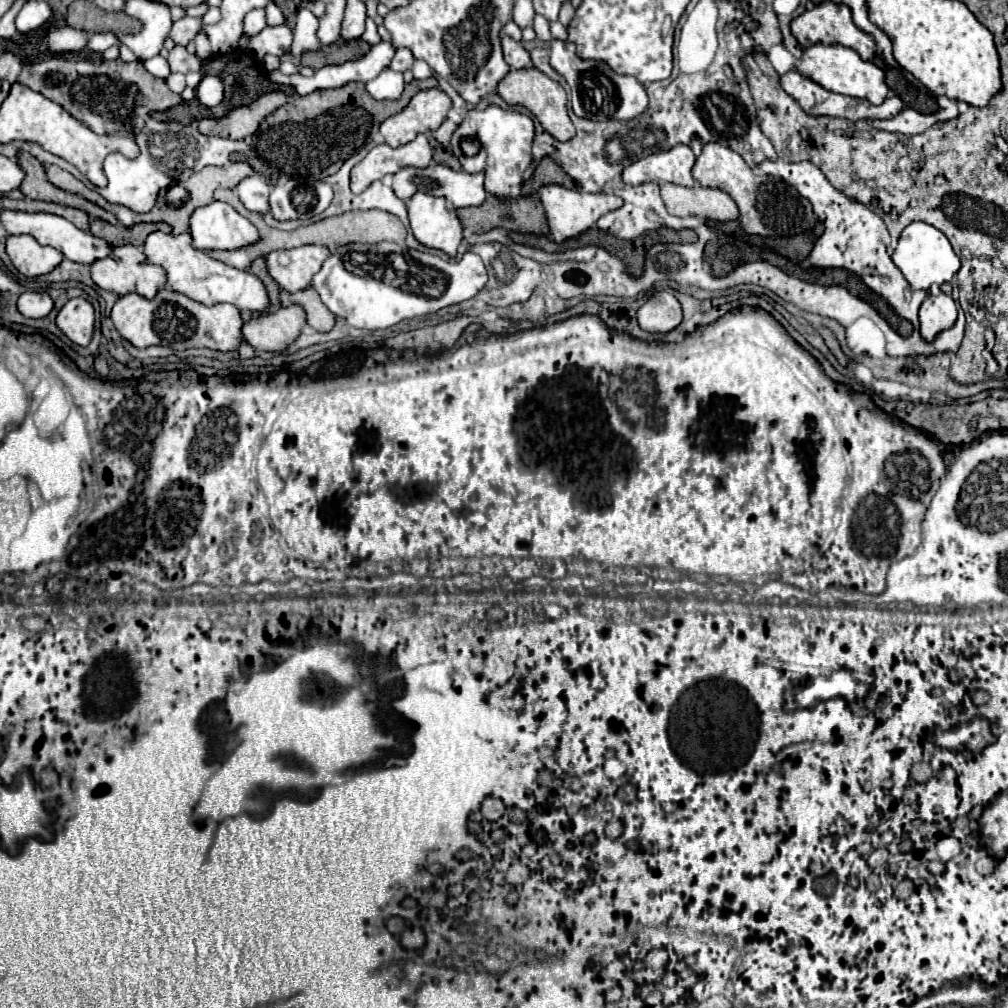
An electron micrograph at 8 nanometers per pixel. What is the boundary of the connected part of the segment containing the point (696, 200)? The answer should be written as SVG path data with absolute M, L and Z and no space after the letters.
M662 184L660 192L668 212L676 218L698 216L716 222L728 222L740 216L736 202L720 188L702 188L700 184L694 184L692 188Z

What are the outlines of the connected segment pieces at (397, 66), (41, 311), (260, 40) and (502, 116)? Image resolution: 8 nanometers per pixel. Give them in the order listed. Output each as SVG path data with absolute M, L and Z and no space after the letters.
M400 48L400 50L396 50L396 56L392 58L392 62L390 62L390 70L394 70L394 72L404 72L404 70L410 70L412 68L412 64L414 64L414 58L412 58L412 52L410 50L404 50L404 48Z
M26 292L18 298L18 310L26 318L44 318L52 310L52 298L40 292Z
M286 24L274 28L266 26L258 36L250 40L252 52L268 52L278 58L290 52L290 46L292 46L292 30Z
M488 106L486 110L470 110L462 124L452 134L452 152L460 160L462 168L470 174L484 172L486 192L496 198L510 196L510 188L522 184L526 172L532 168L532 144L534 144L534 122L526 114L514 110L502 110Z

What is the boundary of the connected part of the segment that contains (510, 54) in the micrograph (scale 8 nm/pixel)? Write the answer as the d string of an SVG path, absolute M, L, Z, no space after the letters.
M502 36L502 50L504 50L504 60L508 62L508 66L512 70L520 70L520 68L530 66L530 54L520 42L514 42L512 38Z

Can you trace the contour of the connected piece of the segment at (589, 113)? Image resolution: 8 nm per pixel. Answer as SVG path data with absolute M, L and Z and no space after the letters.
M552 40L550 42L550 66L564 76L564 80L568 82L572 96L572 110L576 116L580 118L588 118L588 120L632 120L636 116L640 116L646 108L648 108L648 94L644 90L644 86L634 78L634 76L620 76L616 72L612 72L608 66L604 66L604 62L596 62L596 60L580 60L574 52L572 42L560 42L560 40Z

